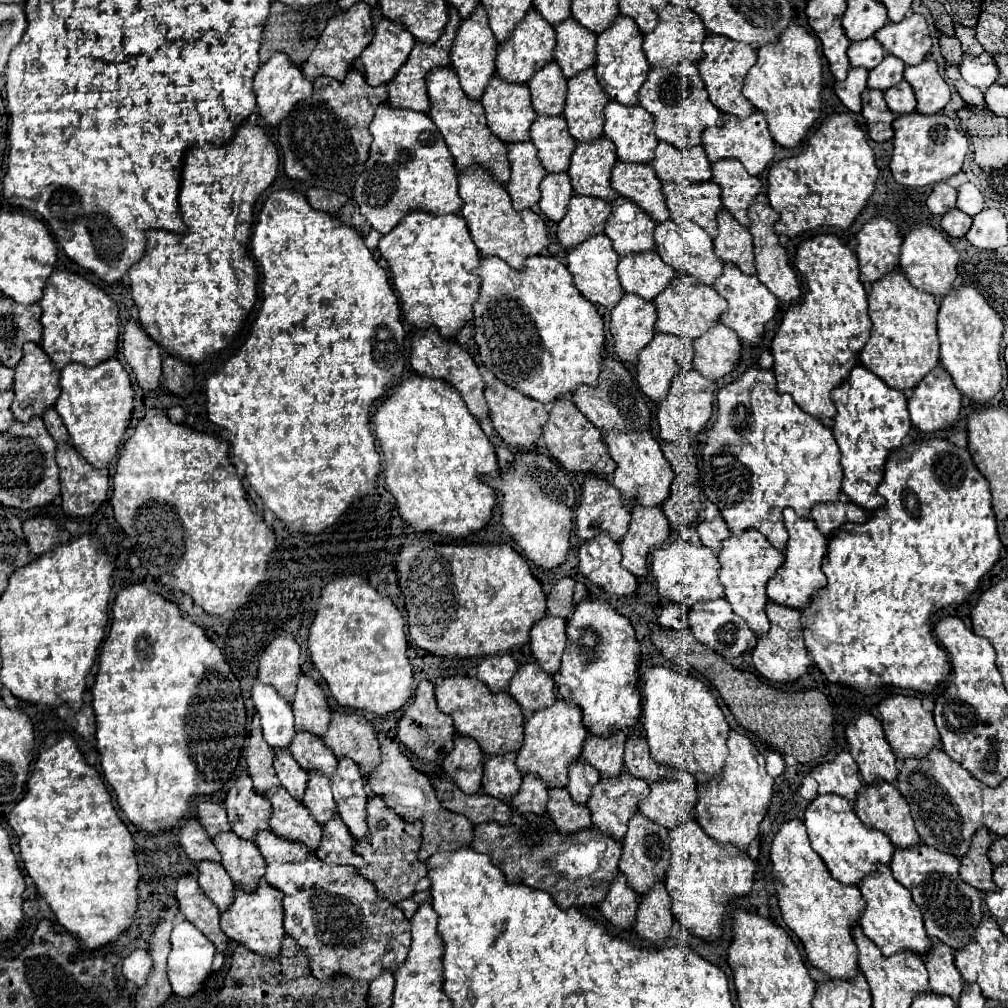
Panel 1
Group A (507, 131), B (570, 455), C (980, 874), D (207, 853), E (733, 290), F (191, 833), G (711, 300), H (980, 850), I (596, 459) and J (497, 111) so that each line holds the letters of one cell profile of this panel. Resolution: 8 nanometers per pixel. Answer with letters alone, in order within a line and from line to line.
A J
B I
C H
D F
E
G

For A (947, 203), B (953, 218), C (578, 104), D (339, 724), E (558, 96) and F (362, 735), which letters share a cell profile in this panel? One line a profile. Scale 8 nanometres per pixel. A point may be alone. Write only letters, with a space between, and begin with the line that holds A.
A
B
C
D F
E

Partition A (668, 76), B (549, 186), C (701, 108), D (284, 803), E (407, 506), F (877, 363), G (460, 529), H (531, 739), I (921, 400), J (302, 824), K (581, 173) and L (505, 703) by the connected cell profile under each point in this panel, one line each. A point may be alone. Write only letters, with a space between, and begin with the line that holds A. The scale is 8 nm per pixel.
A C
B
D J
E G
F
H
I
K
L

